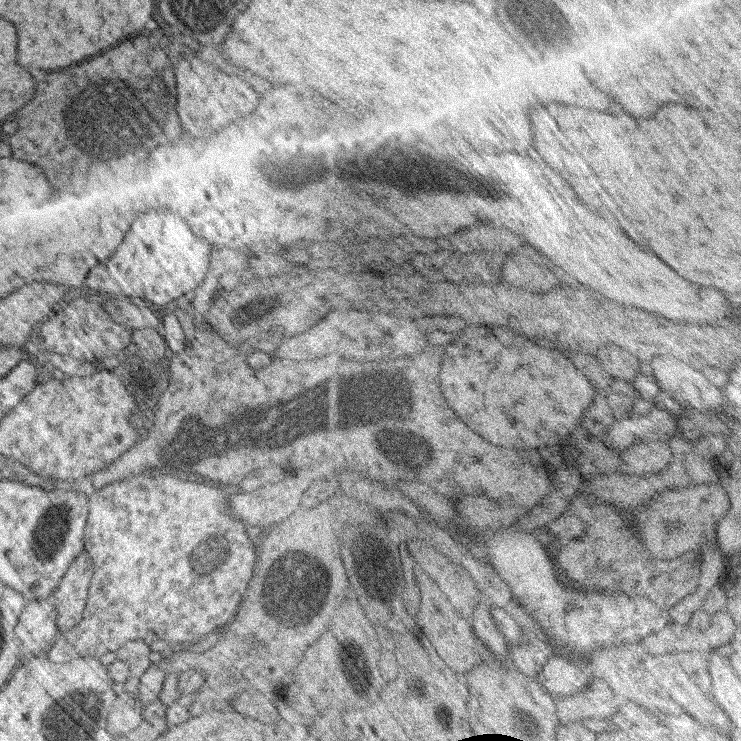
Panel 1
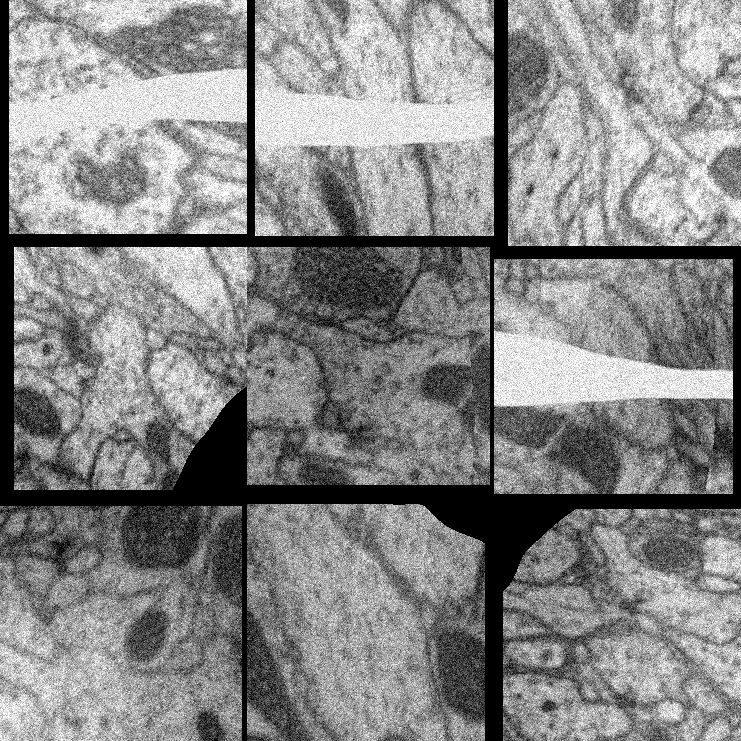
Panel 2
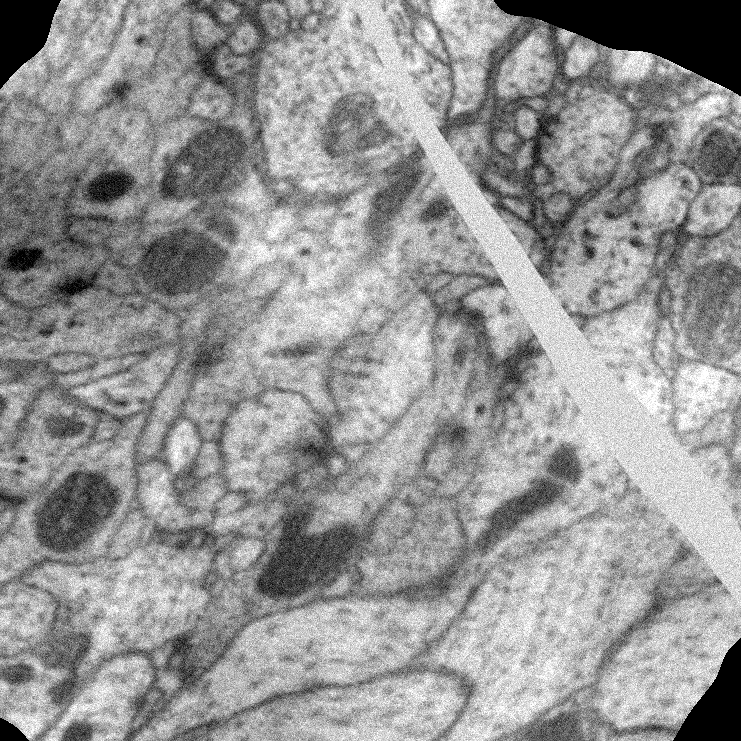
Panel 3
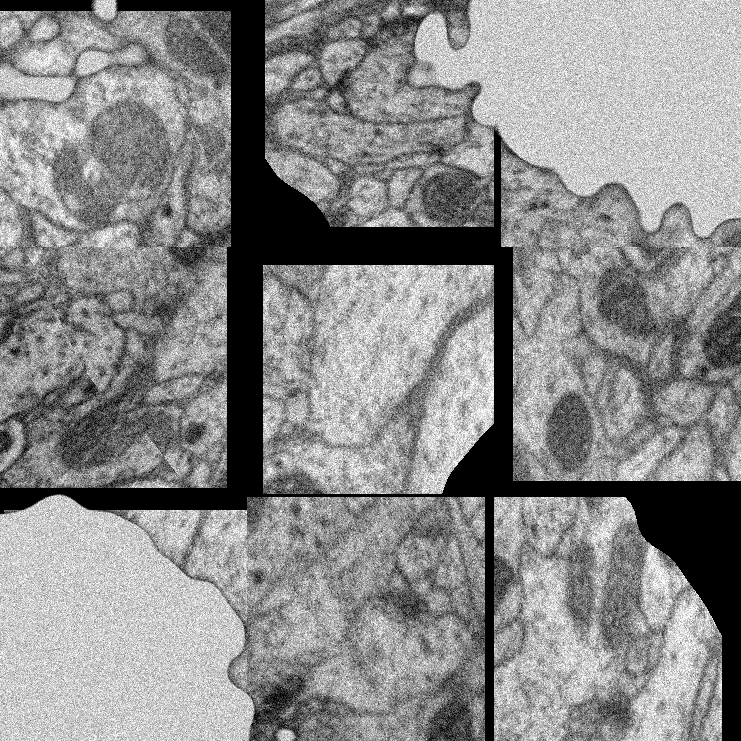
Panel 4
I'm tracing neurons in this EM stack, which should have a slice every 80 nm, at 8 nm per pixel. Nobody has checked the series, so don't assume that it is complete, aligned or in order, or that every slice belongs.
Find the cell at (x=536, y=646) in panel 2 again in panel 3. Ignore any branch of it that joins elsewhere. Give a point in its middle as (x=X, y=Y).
(x=583, y=53)

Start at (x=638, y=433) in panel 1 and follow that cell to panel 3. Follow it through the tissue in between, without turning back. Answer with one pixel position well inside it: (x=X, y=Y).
(x=181, y=444)

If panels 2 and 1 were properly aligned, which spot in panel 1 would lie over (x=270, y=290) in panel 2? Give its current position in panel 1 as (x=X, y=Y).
(x=77, y=182)

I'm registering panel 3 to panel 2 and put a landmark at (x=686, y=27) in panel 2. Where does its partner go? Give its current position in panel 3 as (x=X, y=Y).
(x=269, y=404)

